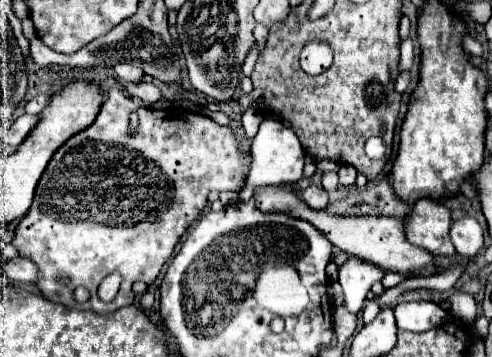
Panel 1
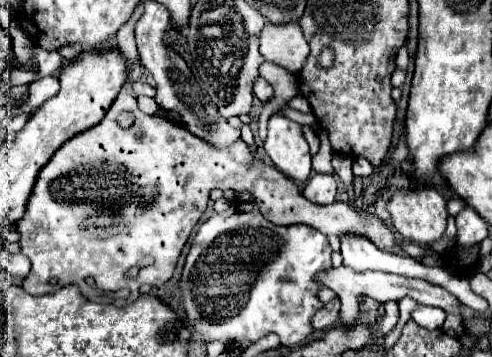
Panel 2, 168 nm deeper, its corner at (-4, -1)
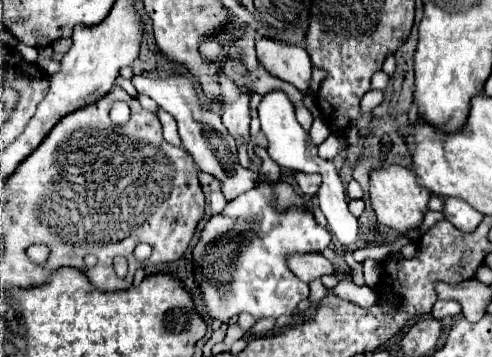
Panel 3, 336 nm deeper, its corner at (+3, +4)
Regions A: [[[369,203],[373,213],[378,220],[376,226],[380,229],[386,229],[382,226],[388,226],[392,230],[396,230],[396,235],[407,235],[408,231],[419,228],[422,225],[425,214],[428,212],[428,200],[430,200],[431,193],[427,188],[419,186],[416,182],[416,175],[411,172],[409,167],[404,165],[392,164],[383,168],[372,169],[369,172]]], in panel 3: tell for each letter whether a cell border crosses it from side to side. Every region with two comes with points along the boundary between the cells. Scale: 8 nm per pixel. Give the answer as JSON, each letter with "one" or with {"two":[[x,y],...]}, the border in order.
{"A":"one"}

